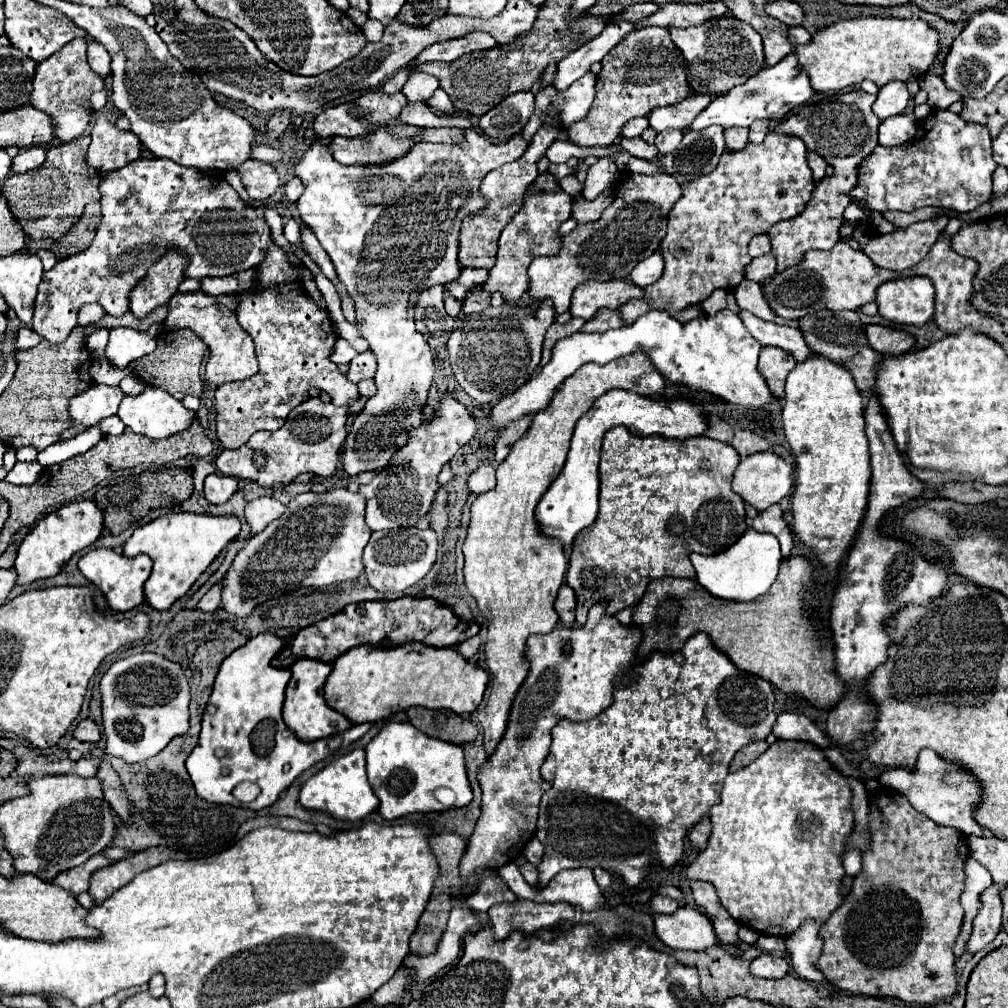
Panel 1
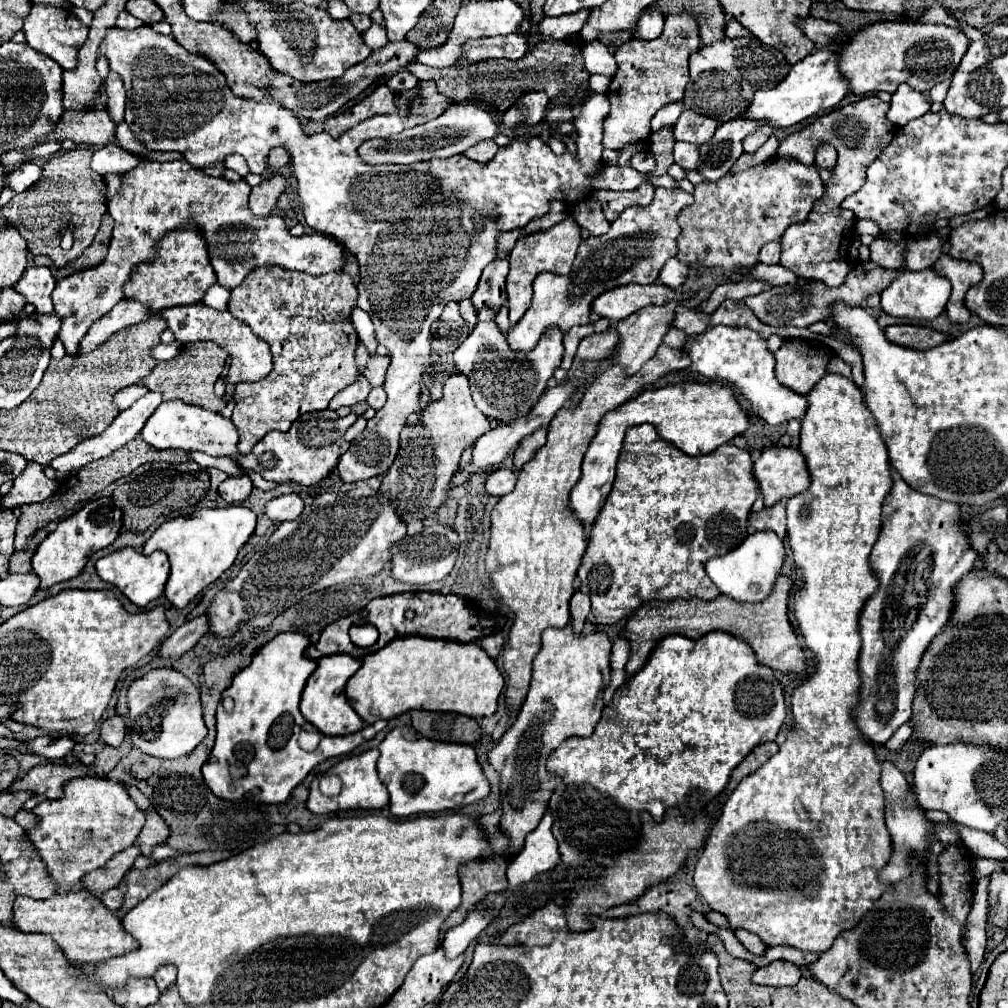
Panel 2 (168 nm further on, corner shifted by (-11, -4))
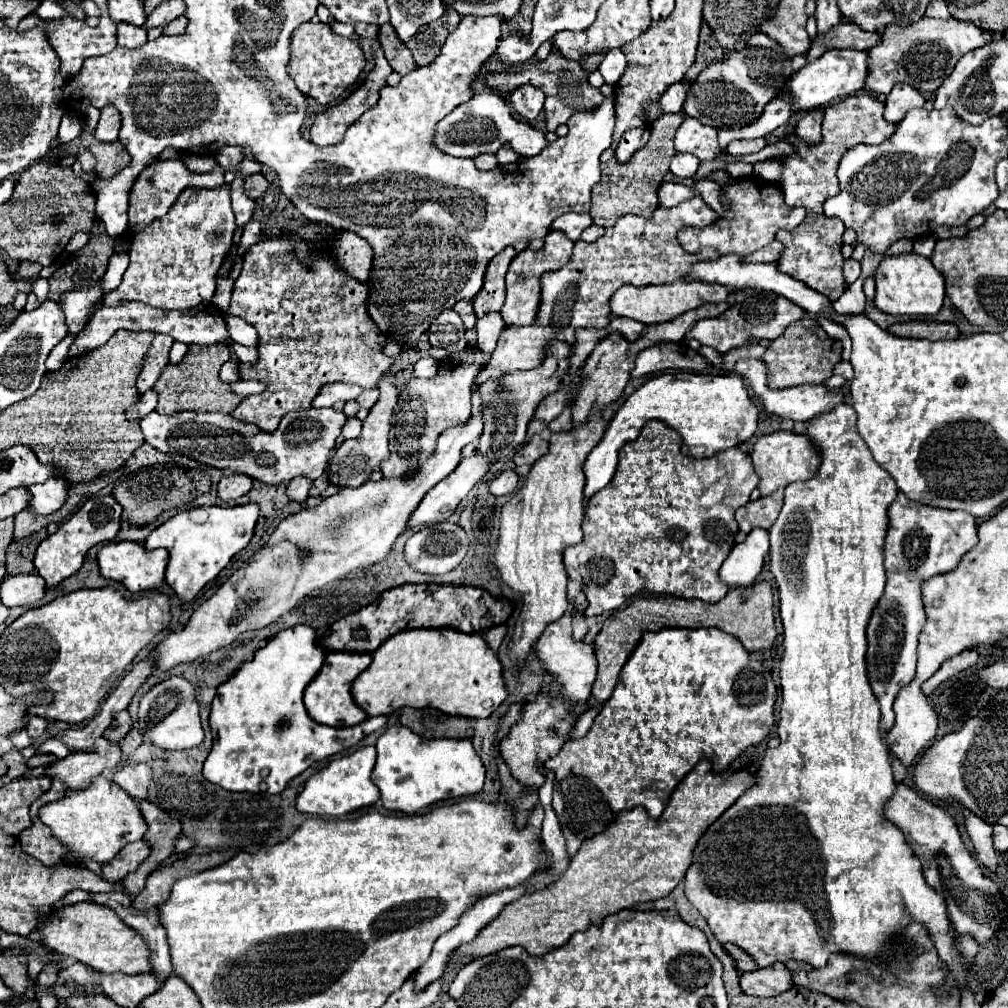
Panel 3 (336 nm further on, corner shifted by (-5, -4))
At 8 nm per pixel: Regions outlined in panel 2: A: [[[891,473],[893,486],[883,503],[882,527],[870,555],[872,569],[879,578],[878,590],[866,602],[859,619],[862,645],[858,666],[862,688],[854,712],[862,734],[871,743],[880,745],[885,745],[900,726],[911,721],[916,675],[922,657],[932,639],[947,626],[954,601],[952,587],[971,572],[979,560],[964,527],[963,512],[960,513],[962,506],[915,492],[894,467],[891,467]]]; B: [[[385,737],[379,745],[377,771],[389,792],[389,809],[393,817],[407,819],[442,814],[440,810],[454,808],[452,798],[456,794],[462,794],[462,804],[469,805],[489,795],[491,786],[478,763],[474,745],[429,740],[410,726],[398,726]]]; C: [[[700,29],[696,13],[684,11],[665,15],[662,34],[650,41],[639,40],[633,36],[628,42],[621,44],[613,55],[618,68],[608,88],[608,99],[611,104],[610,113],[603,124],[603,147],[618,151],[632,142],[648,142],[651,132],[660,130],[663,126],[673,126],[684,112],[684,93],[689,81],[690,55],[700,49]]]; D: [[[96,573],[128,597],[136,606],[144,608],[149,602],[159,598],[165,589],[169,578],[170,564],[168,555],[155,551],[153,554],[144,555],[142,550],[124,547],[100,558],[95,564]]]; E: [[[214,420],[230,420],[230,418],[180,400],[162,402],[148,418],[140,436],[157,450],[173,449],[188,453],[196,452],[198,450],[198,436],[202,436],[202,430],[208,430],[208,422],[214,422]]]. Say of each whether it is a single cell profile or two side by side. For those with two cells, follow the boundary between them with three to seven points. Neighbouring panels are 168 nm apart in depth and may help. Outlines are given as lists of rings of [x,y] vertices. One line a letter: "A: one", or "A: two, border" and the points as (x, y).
A: one
B: one
C: two, border (682, 101), (666, 103), (651, 118), (651, 131)
D: one
E: one

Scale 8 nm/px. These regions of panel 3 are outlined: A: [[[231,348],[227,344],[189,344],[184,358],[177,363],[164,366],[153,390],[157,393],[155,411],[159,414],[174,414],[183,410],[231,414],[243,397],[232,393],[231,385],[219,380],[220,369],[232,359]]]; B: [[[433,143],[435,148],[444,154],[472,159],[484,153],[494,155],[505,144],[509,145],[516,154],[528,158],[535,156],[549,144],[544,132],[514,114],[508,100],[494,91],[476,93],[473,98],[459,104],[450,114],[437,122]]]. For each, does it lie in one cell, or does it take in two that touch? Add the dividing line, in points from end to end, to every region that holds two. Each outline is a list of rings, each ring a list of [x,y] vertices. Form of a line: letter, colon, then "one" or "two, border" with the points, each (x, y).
A: one
B: one

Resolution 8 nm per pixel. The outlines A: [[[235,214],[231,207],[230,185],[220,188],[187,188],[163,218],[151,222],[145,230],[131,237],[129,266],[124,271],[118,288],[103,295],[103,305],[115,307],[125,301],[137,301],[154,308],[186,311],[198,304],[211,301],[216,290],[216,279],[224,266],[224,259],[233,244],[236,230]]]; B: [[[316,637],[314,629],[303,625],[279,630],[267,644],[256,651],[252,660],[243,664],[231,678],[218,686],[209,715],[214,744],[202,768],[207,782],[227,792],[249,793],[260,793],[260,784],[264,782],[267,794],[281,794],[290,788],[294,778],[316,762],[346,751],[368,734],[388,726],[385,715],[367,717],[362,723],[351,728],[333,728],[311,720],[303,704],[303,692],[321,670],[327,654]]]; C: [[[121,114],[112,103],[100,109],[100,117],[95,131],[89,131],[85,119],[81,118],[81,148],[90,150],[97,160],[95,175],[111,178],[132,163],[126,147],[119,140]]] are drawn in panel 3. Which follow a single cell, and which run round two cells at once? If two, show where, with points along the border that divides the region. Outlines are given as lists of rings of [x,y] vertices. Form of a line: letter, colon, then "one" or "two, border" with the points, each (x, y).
A: one
B: one
C: two, border (94, 132), (95, 136), (102, 141), (118, 139)

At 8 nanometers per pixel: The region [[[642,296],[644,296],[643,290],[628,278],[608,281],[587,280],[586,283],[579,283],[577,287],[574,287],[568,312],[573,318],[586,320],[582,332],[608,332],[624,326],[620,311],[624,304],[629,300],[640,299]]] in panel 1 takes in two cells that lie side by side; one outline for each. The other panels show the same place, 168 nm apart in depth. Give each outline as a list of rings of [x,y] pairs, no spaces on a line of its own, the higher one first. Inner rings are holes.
[[[628,278],[587,280],[574,287],[568,312],[573,318],[587,321],[600,308],[621,309],[629,300],[640,299],[642,296],[643,290]]]
[[[600,308],[593,317],[585,321],[582,332],[602,333],[624,326],[620,309]]]

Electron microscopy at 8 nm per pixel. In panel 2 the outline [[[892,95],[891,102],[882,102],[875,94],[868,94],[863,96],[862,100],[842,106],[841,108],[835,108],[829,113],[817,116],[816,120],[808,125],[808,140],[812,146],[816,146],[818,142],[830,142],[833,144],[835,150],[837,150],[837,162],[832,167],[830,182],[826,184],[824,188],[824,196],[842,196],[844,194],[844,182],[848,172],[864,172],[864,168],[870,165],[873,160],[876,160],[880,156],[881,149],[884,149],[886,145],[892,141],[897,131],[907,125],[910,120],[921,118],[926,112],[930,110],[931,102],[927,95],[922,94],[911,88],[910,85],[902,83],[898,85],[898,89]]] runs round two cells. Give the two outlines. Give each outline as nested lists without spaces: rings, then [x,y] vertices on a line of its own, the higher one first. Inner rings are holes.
[[[906,83],[898,85],[896,92],[891,95],[892,99],[889,102],[890,108],[887,112],[887,118],[899,129],[907,125],[910,120],[921,118],[930,110],[929,97],[914,90]]]
[[[868,94],[868,96],[863,96],[862,100],[853,102],[853,104],[841,108],[837,107],[829,113],[817,116],[816,120],[808,125],[808,140],[810,140],[812,146],[816,146],[818,142],[830,142],[837,150],[837,162],[832,167],[830,182],[824,188],[824,196],[842,196],[844,194],[844,182],[848,182],[846,180],[848,172],[864,172],[864,168],[880,156],[881,149],[884,149],[892,141],[899,127],[895,127],[892,122],[888,121],[887,112],[889,108],[889,103],[882,102],[875,94]]]

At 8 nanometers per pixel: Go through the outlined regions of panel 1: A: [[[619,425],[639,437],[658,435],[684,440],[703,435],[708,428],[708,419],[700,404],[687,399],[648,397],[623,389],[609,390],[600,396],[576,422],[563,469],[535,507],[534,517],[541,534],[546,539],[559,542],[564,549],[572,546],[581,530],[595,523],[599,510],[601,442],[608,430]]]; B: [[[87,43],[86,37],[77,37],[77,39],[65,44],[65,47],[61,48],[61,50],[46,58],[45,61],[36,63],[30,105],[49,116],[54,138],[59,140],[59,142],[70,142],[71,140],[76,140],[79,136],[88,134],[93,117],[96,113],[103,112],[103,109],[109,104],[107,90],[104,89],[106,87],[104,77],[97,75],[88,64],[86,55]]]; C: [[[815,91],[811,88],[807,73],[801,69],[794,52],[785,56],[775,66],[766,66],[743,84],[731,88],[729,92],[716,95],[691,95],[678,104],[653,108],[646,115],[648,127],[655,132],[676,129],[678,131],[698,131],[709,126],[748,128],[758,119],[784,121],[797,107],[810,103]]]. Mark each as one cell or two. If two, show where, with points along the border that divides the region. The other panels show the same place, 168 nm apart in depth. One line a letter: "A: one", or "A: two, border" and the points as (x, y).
A: one
B: two, border (103, 89), (95, 91), (89, 98), (92, 108), (96, 112)
C: two, border (714, 97), (692, 120), (688, 130)

